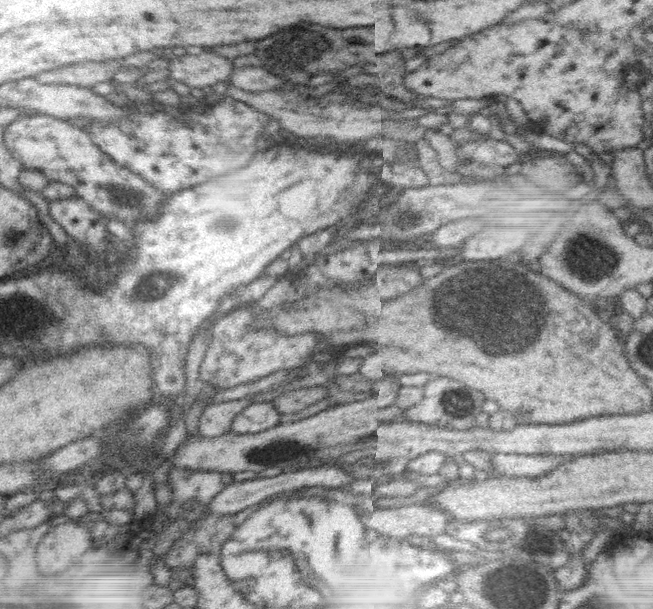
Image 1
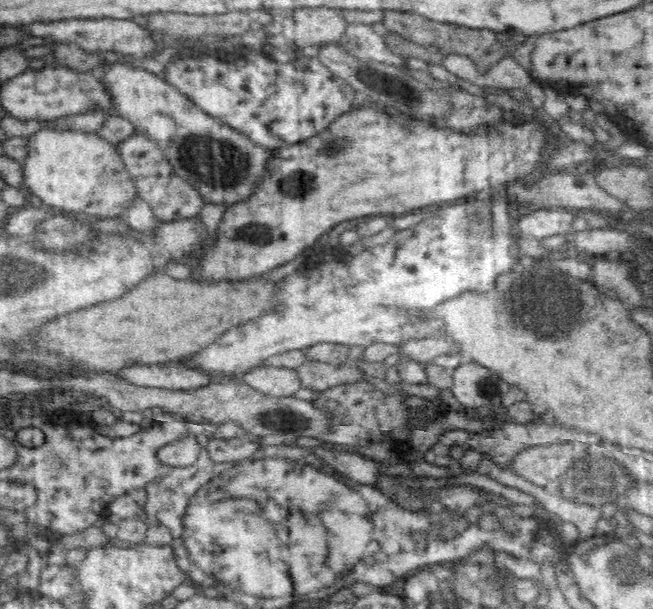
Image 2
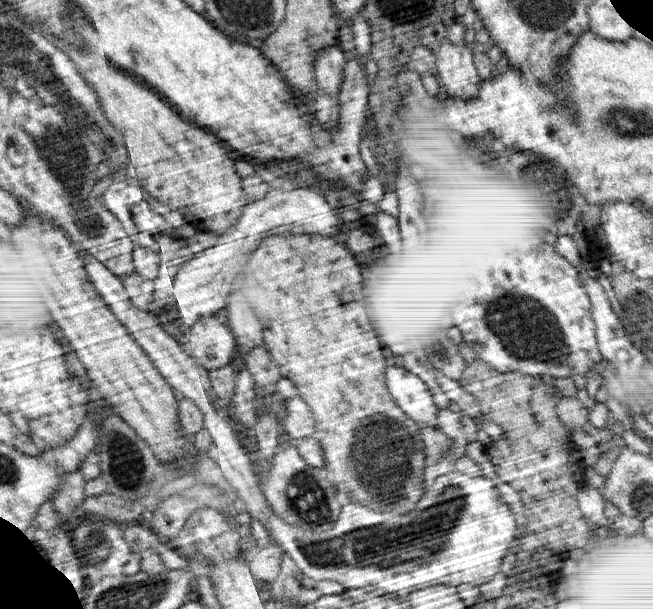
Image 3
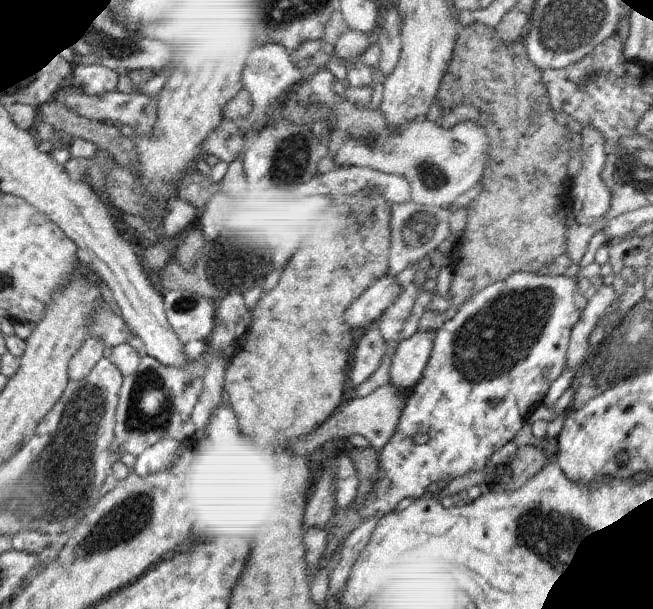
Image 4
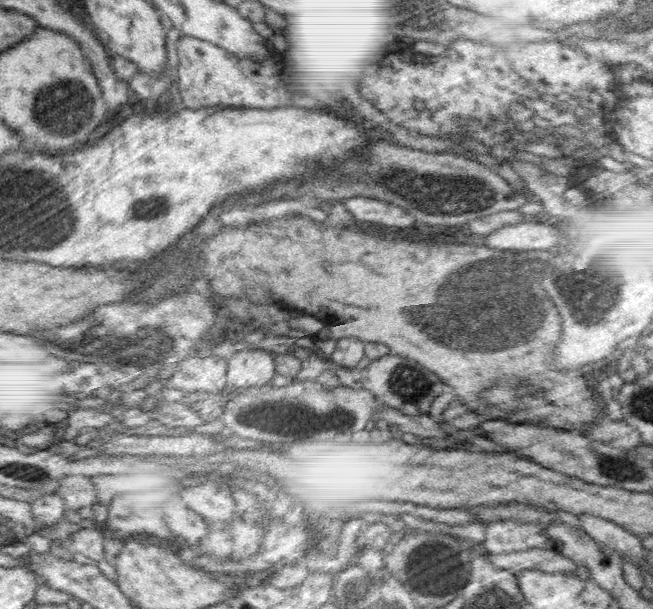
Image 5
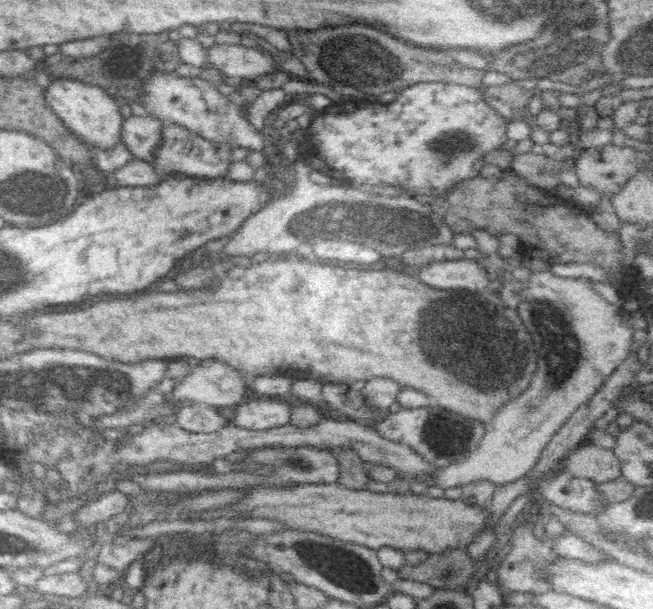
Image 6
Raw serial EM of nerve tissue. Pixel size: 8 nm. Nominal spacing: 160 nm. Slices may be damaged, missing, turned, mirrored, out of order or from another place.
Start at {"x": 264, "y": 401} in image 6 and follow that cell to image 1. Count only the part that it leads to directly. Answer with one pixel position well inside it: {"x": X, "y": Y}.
{"x": 255, "y": 418}

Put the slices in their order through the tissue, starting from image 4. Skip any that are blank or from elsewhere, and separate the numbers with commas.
4, 3, 6, 5, 1, 2

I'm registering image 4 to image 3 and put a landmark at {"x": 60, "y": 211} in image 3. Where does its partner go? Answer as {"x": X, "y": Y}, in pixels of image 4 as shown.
{"x": 64, "y": 410}

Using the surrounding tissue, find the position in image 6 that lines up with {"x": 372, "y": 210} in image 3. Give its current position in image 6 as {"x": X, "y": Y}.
{"x": 252, "y": 206}

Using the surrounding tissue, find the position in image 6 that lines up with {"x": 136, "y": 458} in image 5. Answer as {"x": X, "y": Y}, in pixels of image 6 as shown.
{"x": 150, "y": 507}

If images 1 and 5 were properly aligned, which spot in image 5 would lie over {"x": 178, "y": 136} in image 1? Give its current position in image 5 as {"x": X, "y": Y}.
{"x": 253, "y": 55}

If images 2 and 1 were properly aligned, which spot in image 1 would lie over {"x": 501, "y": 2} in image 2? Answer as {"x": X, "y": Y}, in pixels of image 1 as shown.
{"x": 394, "y": 25}

